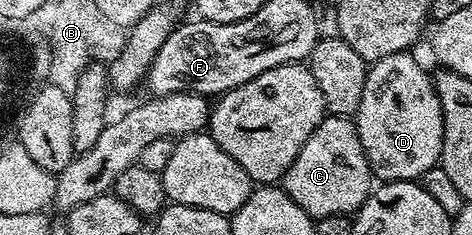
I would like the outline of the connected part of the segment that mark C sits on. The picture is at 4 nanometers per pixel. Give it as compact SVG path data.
M325 115L314 134L306 138L298 158L282 181L284 193L313 218L348 216L359 212L374 188L372 167L364 153L355 123L346 116Z

